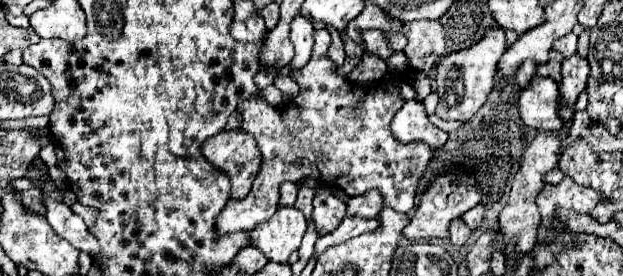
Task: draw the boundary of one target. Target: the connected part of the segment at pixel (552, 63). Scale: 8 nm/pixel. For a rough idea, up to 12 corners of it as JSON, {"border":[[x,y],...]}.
{"border":[[552,50],[549,60],[537,66],[537,74],[561,80],[561,64],[565,59]]}

